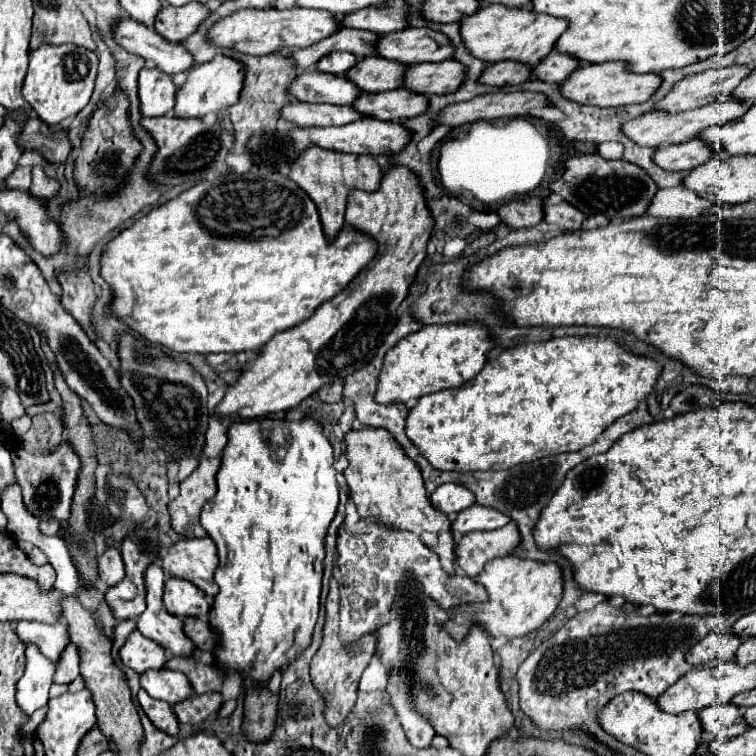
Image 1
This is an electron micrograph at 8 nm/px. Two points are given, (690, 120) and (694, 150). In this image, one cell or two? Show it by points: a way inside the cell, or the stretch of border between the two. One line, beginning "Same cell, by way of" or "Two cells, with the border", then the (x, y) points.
Two cells, with the border (656, 150), (662, 146), (684, 143), (685, 141), (690, 141), (691, 139), (697, 138)

